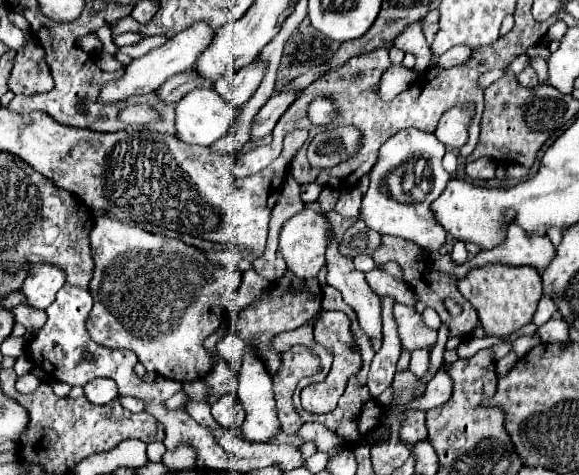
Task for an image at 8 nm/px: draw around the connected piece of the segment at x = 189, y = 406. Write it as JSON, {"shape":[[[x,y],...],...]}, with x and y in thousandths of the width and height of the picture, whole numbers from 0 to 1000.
{"shape":[[[325,836],[314,857],[318,857],[318,865],[328,869],[332,882],[342,886],[345,895],[356,895],[356,899],[366,899],[366,903],[377,899],[377,895],[370,895],[370,878],[366,878],[366,869],[363,869],[363,853],[359,853],[359,848],[352,848],[352,844],[335,844],[335,840]]]}

